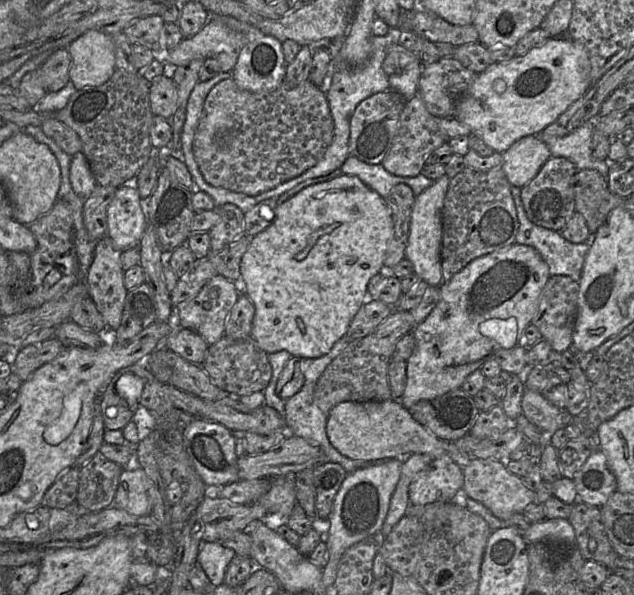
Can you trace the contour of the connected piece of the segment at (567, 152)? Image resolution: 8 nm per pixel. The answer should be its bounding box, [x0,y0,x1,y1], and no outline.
[535,119,611,178]

